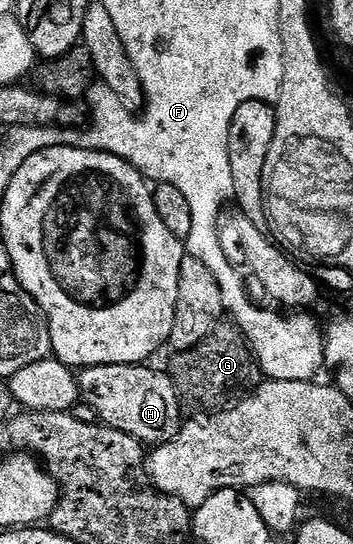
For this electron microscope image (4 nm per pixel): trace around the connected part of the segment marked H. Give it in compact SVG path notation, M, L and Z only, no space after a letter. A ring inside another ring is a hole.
M124 363L87 367L77 375L77 384L81 399L99 413L104 426L127 433L142 445L160 445L181 432L183 404L173 376L149 366L153 365Z

